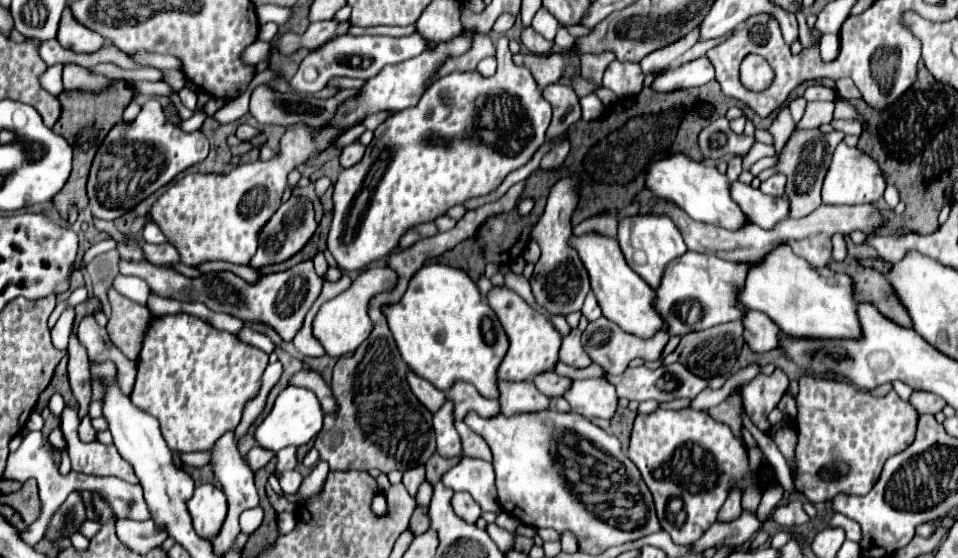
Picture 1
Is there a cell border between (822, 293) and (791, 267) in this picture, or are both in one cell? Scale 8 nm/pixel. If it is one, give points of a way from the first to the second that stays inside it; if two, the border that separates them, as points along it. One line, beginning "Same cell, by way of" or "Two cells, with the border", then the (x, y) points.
Same cell, by way of (805, 284)

